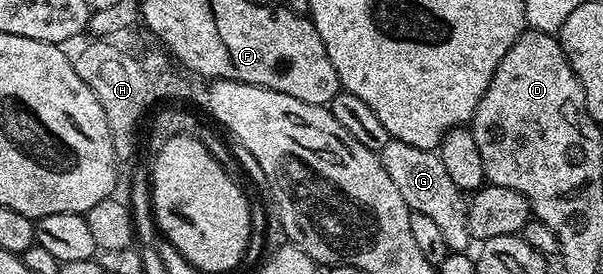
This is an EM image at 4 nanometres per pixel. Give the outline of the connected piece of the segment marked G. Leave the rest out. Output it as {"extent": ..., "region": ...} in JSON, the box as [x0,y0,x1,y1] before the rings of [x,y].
{"extent":[380,140,472,252],"region":[[[392,140],[380,151],[380,157],[384,172],[388,172],[388,176],[392,176],[392,184],[400,188],[400,196],[404,196],[404,204],[408,204],[410,211],[429,216],[439,226],[440,233],[444,235],[444,244],[448,244],[451,252],[469,251],[472,239],[466,216],[468,202],[463,191],[458,190],[456,184],[452,184],[437,153]]]}

